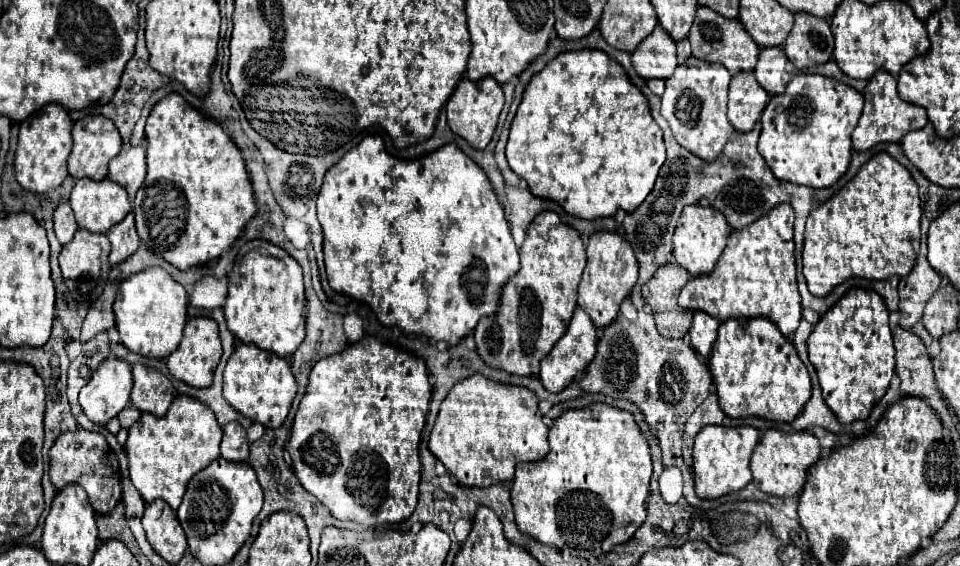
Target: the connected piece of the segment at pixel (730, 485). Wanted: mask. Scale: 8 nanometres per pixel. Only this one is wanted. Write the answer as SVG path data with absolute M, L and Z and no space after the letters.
M704 426L694 440L694 484L698 498L718 498L742 490L750 480L750 454L758 444L760 432L752 426Z

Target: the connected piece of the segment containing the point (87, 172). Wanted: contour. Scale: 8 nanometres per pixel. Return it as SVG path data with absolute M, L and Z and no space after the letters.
M88 114L82 120L74 122L72 128L72 138L74 138L74 146L72 146L72 154L68 158L68 170L74 178L92 178L92 180L102 180L108 174L108 162L118 156L120 148L122 148L122 138L120 132L116 130L114 122L96 114Z

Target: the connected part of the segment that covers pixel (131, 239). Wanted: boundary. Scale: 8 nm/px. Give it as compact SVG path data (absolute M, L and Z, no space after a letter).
M126 214L122 222L114 224L110 230L108 230L108 238L110 238L110 244L112 244L112 252L110 252L110 264L120 264L124 262L126 258L130 258L136 248L138 248L138 232L136 232L136 226L134 226L134 214Z

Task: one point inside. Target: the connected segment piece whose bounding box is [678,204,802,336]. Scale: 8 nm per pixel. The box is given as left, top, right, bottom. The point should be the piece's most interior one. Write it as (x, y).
(756, 276)

